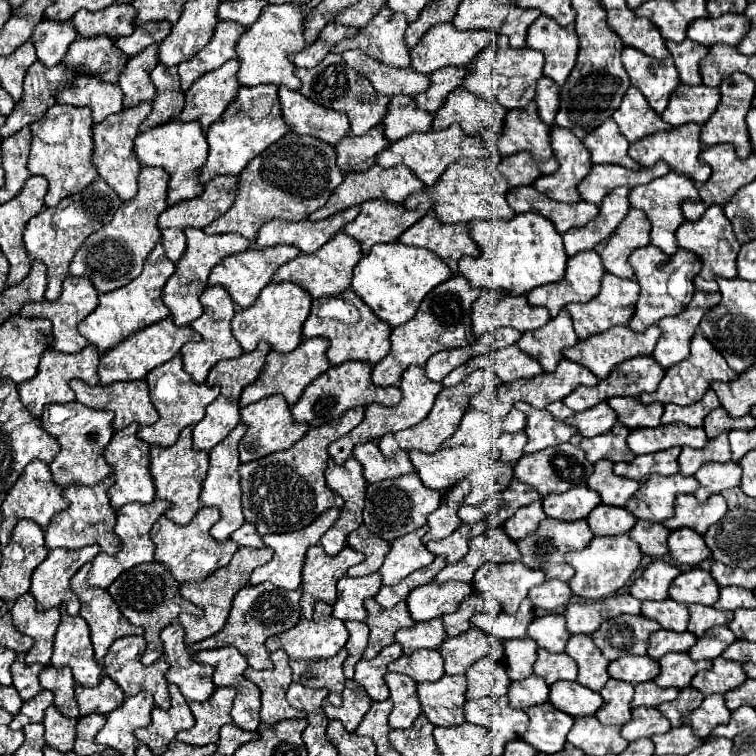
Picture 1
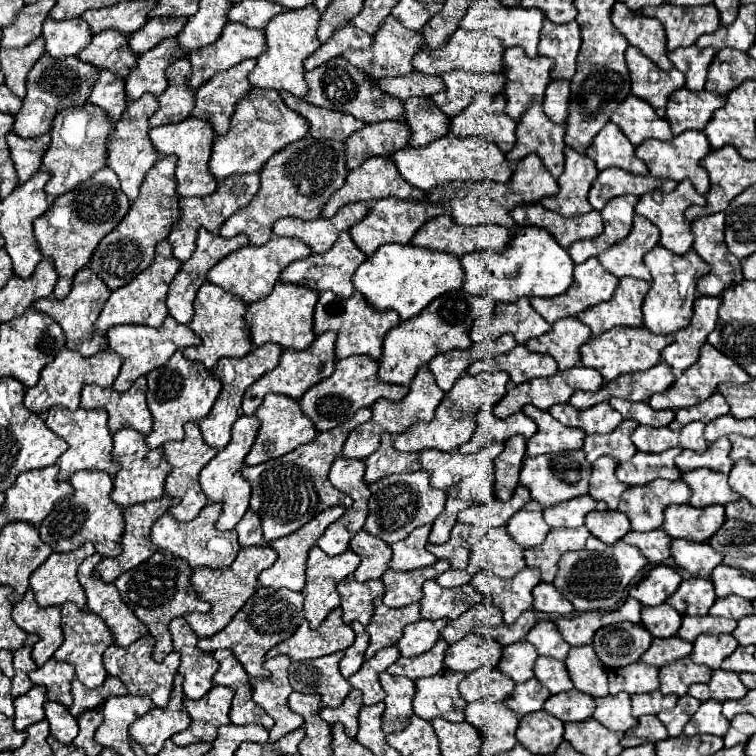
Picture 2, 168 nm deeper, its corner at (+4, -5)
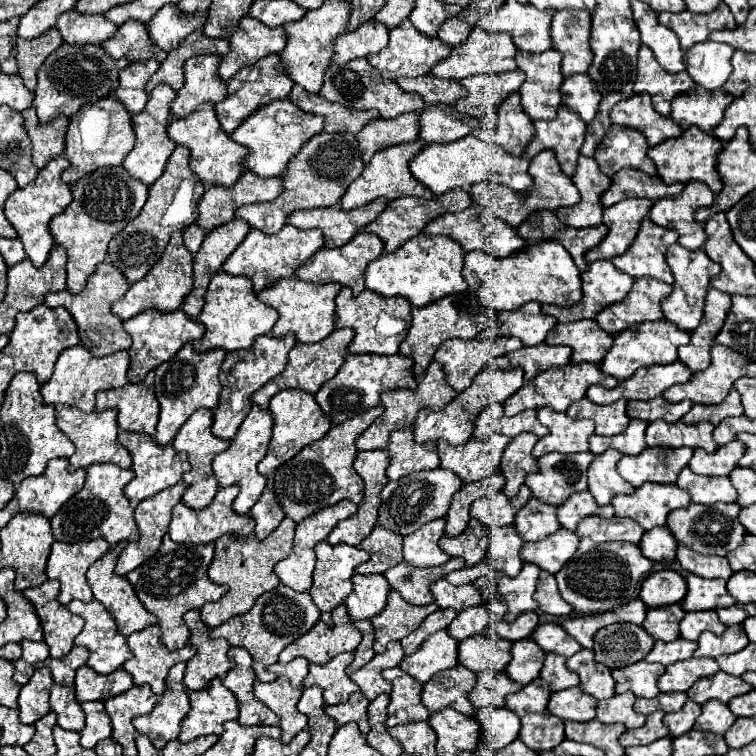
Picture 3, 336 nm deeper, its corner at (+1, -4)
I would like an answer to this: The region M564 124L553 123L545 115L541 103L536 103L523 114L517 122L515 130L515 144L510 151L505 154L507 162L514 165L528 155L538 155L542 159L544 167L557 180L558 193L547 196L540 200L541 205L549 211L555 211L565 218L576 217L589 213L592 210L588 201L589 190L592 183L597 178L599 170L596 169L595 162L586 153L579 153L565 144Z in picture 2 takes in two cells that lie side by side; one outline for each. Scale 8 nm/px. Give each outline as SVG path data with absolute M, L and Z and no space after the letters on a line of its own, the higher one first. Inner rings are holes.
M536 103L517 122L515 144L505 154L507 162L514 165L528 155L538 155L557 180L564 170L564 136L564 124L551 122L543 112L542 104Z
M566 145L563 174L557 179L558 193L540 200L541 205L565 218L589 213L592 207L588 194L598 173L593 159Z

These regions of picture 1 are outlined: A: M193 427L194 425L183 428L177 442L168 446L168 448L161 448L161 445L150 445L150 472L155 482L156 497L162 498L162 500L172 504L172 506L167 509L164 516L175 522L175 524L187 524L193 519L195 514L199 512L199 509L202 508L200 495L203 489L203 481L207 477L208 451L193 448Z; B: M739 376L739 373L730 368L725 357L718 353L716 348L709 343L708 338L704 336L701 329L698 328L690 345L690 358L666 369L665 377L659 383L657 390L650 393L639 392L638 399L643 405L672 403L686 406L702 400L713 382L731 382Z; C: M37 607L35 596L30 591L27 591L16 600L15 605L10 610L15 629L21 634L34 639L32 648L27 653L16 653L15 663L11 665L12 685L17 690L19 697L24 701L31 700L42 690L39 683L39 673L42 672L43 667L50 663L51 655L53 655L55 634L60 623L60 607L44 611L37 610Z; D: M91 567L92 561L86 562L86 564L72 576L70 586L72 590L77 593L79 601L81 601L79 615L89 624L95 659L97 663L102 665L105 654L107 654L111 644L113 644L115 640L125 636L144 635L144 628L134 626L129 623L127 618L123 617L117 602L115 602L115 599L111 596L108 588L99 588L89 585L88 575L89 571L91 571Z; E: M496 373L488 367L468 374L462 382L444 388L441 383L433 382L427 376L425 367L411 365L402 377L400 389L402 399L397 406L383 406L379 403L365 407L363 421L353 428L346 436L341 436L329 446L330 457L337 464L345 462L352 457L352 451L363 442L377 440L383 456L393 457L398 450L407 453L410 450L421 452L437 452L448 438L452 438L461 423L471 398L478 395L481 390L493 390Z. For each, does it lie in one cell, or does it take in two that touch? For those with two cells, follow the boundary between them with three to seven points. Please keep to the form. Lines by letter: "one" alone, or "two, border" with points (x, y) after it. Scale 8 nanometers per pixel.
A: one
B: one
C: two, border (26, 653), (24, 660), (27, 663), (39, 662), (43, 666)
D: one
E: two, border (443, 387), (435, 396), (433, 405), (424, 418), (405, 429), (387, 432), (377, 440)

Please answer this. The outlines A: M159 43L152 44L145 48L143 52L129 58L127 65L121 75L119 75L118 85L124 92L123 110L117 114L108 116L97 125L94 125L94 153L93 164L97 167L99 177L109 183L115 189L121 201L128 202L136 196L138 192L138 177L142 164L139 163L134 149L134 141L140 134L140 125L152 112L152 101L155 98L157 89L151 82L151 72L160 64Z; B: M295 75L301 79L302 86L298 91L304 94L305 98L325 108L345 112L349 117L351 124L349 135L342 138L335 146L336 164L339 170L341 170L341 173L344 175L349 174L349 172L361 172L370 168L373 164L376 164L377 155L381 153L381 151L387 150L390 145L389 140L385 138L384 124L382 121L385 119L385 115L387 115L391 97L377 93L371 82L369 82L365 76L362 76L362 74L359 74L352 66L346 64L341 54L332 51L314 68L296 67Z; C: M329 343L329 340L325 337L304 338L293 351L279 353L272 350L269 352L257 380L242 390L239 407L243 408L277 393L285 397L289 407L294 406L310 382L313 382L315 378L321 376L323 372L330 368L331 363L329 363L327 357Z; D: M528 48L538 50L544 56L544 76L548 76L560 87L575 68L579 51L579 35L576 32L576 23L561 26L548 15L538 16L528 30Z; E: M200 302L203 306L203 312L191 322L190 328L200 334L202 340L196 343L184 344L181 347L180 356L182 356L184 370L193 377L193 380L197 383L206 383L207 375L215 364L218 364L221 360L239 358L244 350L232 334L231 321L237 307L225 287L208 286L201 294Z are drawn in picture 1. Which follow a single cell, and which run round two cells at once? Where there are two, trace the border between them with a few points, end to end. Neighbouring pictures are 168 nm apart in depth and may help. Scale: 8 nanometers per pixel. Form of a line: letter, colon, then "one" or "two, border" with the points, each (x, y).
A: two, border (151, 102), (140, 101), (136, 105), (123, 107)
B: two, border (381, 122), (379, 121), (360, 135), (349, 135)
C: one
D: one
E: one

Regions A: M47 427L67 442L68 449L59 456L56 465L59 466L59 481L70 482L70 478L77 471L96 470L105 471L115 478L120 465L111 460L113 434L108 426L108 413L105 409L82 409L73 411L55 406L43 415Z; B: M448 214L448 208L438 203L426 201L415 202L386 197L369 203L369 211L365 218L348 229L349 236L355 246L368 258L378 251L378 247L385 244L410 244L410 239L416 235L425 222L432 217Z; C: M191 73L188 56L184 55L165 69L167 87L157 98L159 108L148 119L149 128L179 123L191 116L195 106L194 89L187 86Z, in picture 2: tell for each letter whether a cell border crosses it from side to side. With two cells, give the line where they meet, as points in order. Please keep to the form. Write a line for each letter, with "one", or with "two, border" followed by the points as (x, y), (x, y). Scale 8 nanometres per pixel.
A: one
B: one
C: one

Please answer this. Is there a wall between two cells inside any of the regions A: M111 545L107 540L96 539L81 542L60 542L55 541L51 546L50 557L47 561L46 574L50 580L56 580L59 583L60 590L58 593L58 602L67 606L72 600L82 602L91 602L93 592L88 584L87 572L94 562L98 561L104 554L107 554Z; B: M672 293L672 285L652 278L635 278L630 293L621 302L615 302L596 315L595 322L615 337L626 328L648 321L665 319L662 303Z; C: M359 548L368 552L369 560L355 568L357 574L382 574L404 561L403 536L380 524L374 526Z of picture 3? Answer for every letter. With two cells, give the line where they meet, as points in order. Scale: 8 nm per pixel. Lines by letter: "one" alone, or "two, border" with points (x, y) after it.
A: one
B: one
C: one

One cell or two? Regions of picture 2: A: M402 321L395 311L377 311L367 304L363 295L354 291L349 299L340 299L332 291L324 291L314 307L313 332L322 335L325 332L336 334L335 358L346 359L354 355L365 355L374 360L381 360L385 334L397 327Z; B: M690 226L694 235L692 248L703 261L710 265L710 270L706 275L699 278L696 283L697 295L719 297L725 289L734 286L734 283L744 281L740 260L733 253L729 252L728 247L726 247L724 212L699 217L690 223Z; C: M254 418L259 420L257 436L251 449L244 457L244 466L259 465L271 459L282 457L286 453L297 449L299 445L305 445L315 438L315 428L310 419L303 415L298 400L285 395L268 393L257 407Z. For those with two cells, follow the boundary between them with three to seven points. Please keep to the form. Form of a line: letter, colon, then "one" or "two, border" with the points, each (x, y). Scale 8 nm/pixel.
A: one
B: one
C: one

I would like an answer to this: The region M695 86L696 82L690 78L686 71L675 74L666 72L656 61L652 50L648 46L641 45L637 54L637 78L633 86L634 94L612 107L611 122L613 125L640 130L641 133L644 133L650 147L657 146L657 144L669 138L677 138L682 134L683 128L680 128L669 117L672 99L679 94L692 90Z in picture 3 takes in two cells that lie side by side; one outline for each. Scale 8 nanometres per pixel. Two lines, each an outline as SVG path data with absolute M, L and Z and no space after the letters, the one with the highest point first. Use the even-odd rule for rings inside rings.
M641 45L637 54L637 78L633 92L649 94L656 112L670 116L672 99L692 90L696 82L686 71L675 74L662 69L648 46Z
M634 93L612 107L610 119L613 125L626 126L644 133L650 147L682 134L672 118L656 112L649 94Z

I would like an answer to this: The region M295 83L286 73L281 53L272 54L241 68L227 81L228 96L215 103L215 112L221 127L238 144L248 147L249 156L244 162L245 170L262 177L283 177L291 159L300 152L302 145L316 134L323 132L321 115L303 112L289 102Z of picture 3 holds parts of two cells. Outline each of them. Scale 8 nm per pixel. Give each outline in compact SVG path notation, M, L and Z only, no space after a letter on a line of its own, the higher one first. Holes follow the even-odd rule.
M281 53L266 56L252 66L241 68L234 77L227 81L228 96L222 102L215 103L218 122L220 122L223 130L231 135L256 110L260 110L276 100L289 99L294 85L291 76L286 73Z
M286 99L276 100L256 110L234 130L231 138L249 149L249 156L244 162L245 170L262 177L283 177L288 164L296 153L300 152L302 145L316 134L323 132L323 129L324 118L321 115L303 112L294 103L289 102L289 99Z

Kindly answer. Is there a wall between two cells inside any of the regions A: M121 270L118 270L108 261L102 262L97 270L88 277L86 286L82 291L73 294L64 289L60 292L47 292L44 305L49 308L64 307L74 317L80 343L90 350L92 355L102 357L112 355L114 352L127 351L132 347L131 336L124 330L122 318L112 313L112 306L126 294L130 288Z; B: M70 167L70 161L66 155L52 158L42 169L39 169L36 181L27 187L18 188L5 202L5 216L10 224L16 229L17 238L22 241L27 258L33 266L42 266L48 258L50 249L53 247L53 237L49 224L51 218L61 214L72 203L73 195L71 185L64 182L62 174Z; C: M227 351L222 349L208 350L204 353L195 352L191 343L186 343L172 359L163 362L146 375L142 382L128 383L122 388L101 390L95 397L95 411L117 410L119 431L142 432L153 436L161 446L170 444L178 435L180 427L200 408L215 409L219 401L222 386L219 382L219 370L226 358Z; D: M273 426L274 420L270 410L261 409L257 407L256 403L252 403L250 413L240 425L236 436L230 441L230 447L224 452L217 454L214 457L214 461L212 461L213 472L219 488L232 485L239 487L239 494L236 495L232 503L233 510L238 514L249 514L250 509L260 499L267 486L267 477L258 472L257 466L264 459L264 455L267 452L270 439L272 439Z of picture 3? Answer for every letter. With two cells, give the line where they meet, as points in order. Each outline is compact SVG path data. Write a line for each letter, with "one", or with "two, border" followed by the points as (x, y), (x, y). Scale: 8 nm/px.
A: one
B: one
C: two, border (155, 371), (153, 386), (159, 405), (159, 412), (154, 436)
D: one

